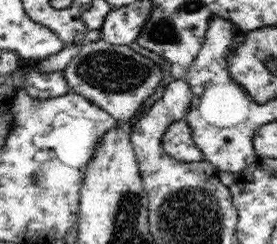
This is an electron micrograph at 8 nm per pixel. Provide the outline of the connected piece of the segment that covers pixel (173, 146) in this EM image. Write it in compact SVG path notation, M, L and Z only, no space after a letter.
M186 119L169 126L163 134L163 148L167 155L181 163L205 161L205 155L193 141L193 130Z

